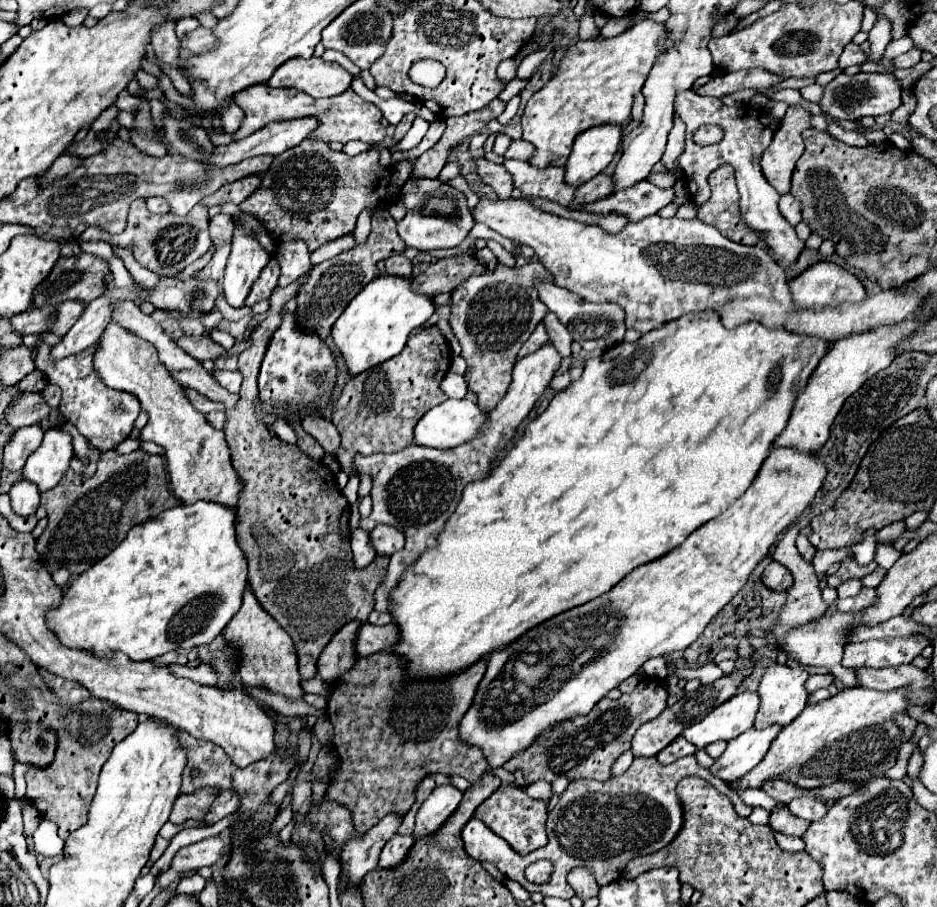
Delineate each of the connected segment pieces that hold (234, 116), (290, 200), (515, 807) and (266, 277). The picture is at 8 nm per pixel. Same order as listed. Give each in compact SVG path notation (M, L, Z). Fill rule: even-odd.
M228 106L224 110L224 116L222 116L222 122L224 122L224 128L228 134L236 132L240 126L242 126L242 118L244 118L244 110L238 108L238 106Z
M306 138L302 140L300 146L288 150L288 154L284 152L274 158L274 164L268 176L264 176L260 188L240 204L240 210L260 220L260 224L264 224L264 228L268 230L274 242L304 240L308 244L308 250L314 252L316 248L332 240L338 240L346 236L348 232L354 232L358 214L366 208L376 210L386 200L386 188L392 178L392 168L380 166L378 158L380 158L378 150L370 150L370 152L350 158L344 152L330 150L328 144L324 144L322 140Z
M506 784L500 786L496 792L492 792L478 808L476 808L476 818L482 820L494 834L504 838L518 854L528 854L532 850L538 850L540 846L546 846L546 810L548 802L546 800L534 800L520 788Z
M272 258L268 262L268 268L264 268L264 272L260 274L260 280L256 280L256 284L252 286L252 292L246 300L248 306L254 306L254 302L260 302L260 300L266 300L272 296L274 288L276 288L276 282L278 282L278 276L280 276L280 266L278 266L278 260Z

